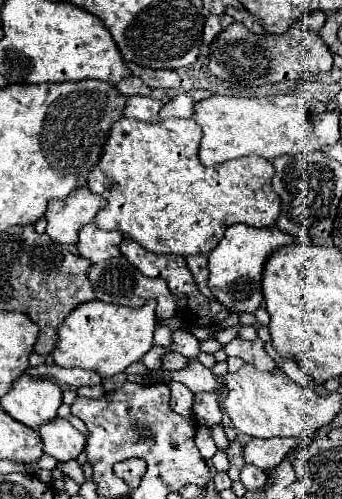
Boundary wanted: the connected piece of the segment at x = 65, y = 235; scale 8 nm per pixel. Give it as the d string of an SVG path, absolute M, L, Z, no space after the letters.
M88 187L74 189L66 199L62 201L50 201L46 211L46 233L52 241L58 241L62 245L76 245L78 243L78 231L92 223L96 213L106 207L106 199L94 195Z

